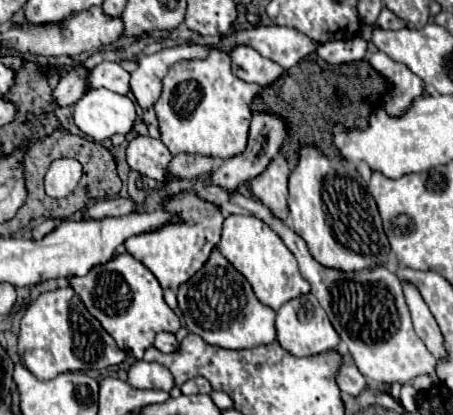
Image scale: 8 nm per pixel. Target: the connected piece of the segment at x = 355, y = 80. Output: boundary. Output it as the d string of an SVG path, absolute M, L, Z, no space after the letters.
M308 55L304 61L294 65L272 85L276 97L260 97L254 103L254 111L278 115L284 121L288 129L288 139L282 147L282 155L288 157L292 165L298 161L298 151L308 145L320 149L322 155L328 157L330 161L340 161L340 155L332 145L330 127L320 127L320 119L322 121L332 119L346 127L352 125L366 127L372 111L384 103L384 97L392 89L392 85L366 59L354 63L330 65L326 61L312 57L316 55Z

